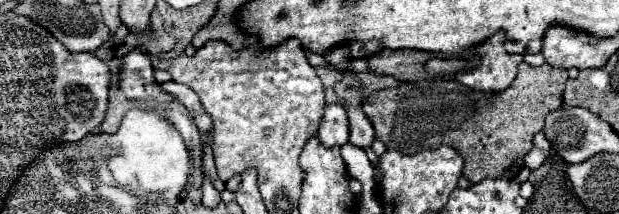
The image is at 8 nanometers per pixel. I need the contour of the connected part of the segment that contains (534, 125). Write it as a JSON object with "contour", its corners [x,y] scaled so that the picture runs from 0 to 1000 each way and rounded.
{"contour":[[[848,290],[838,299],[838,346],[829,374],[829,393],[800,439],[784,449],[780,430],[767,430],[729,364],[700,364],[700,374],[680,374],[670,393],[648,393],[632,421],[612,421],[593,449],[586,477],[586,523],[603,570],[609,645],[625,682],[648,720],[667,729],[677,701],[700,701],[716,673],[732,682],[745,738],[748,738],[748,822],[767,860],[784,832],[832,832],[838,794],[848,776],[845,729],[858,701],[858,654],[868,617],[877,607],[880,542],[890,514],[900,514],[910,486],[910,421],[916,383],[916,327],[913,318],[893,318],[887,299],[877,299],[871,318],[861,318]]]}

